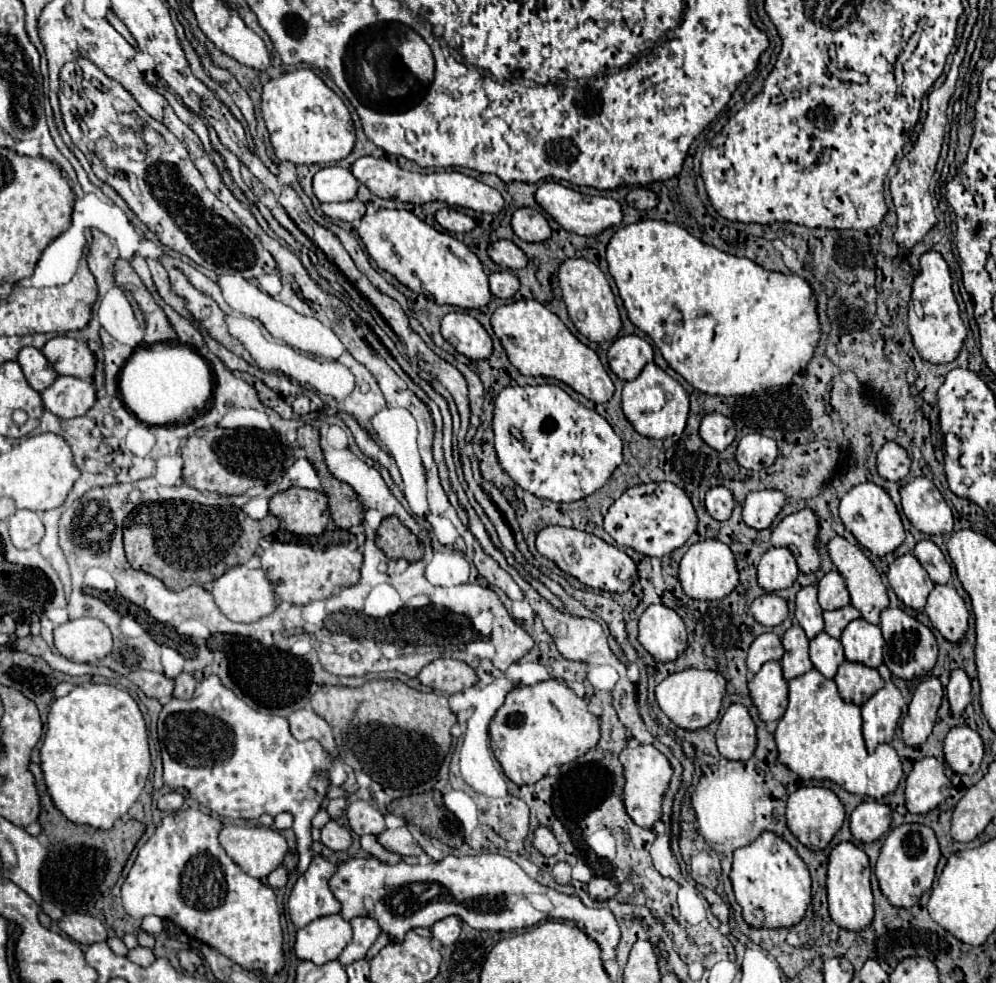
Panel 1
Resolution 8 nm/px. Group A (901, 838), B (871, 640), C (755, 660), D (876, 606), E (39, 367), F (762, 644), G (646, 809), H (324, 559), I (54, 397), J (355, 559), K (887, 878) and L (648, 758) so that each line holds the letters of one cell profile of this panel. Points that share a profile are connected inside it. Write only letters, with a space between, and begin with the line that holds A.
A K
B
C F
D
E
G L
H J
I

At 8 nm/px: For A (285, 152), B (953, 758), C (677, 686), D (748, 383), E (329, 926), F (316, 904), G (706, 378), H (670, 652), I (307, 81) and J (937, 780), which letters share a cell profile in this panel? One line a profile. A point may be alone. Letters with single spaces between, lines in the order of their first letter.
A I
B
C
D G
E
F
H
J

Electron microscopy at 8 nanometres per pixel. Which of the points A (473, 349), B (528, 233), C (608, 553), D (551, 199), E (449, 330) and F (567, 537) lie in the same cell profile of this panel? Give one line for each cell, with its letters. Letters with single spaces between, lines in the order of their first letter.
A E
B
C F
D

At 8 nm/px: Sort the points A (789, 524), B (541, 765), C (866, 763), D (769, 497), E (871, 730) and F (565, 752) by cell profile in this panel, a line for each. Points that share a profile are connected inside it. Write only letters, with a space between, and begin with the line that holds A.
A
B F
C
D
E

